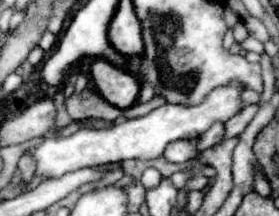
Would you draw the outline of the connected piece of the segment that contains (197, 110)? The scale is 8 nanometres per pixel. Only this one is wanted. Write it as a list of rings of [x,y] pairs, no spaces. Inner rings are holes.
[[[227,85],[219,87],[209,93],[207,101],[197,107],[189,105],[161,105],[145,117],[127,119],[125,123],[113,125],[109,129],[79,129],[69,137],[47,137],[43,139],[31,153],[35,161],[35,175],[43,175],[47,179],[61,177],[69,171],[77,171],[83,167],[97,167],[111,161],[125,161],[125,159],[155,159],[161,157],[167,143],[177,139],[189,139],[193,135],[201,135],[207,131],[215,121],[227,121],[239,109],[239,97],[243,87]]]

